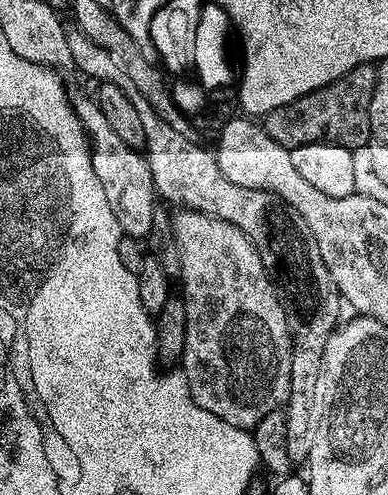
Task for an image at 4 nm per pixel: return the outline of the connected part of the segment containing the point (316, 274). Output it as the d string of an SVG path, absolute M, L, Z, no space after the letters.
M77 28L71 29L67 33L66 39L68 40L70 61L75 67L78 65L80 73L87 74L88 77L94 78L93 80L98 82L116 84L116 88L120 88L120 92L124 92L124 96L128 96L128 100L132 100L132 104L140 116L140 128L144 128L144 136L146 137L144 155L148 168L152 172L152 180L154 181L157 197L159 199L167 198L168 201L175 202L175 207L195 210L240 228L240 232L244 232L250 238L250 242L256 248L264 268L268 271L271 279L276 280L281 293L283 295L290 294L291 300L294 301L294 306L298 309L298 318L291 317L289 319L292 372L290 373L290 395L288 395L284 403L286 412L286 447L288 448L288 456L291 463L305 463L310 456L312 440L314 439L314 428L321 409L321 391L318 381L322 375L324 348L340 322L340 317L338 318L340 295L336 284L332 280L332 276L328 272L328 268L324 264L324 260L320 256L320 248L316 248L314 237L310 235L308 228L302 225L302 219L297 217L294 211L277 194L269 194L256 188L240 188L240 184L232 184L232 180L228 180L228 176L224 176L224 172L220 172L215 151L213 149L205 150L204 147L197 146L192 140L193 137L176 132L176 128L169 126L154 111L152 104L148 104L148 100L144 100L144 96L140 96L140 92L136 89L136 84L132 84L132 80L128 80L128 72L122 70L122 65L107 50L100 48Z

